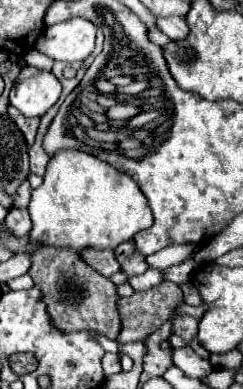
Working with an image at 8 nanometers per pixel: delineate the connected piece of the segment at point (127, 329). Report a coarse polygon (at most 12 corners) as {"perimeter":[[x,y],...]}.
{"perimeter":[[169,281],[119,299],[117,341],[145,339],[183,293]]}

